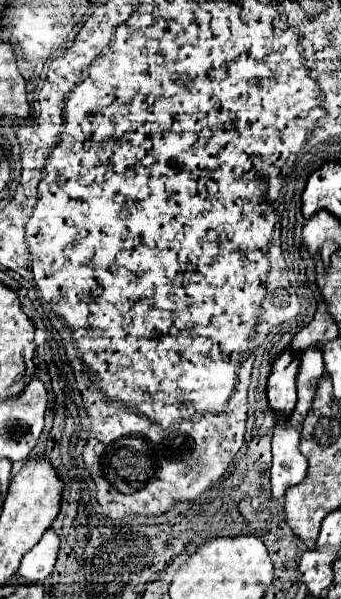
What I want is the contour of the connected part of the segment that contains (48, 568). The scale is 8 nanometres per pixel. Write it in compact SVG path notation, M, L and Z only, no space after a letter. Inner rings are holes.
M46 531L40 543L36 543L24 557L18 569L18 575L24 577L28 583L42 583L54 569L56 553L58 553L60 539L54 531Z

